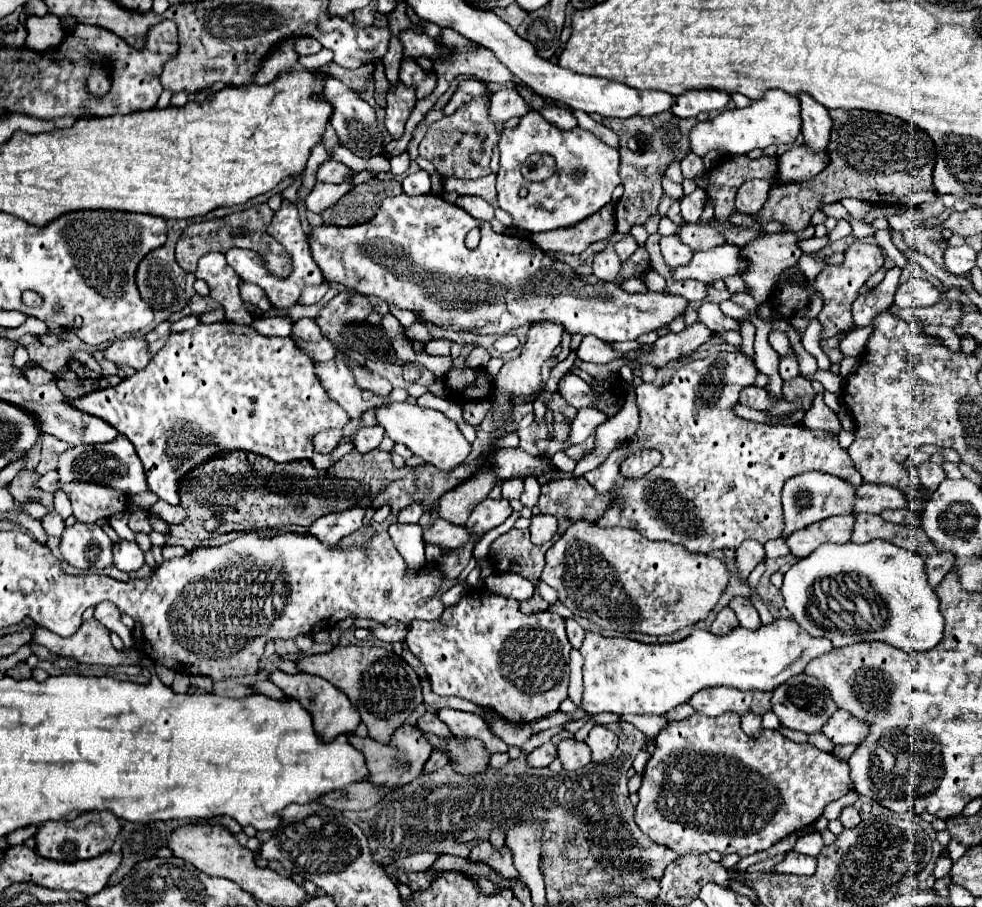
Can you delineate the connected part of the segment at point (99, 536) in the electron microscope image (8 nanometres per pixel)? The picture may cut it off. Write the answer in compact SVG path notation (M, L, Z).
M76 521L72 527L64 527L60 537L60 553L64 561L80 569L104 569L112 565L112 541L96 523Z

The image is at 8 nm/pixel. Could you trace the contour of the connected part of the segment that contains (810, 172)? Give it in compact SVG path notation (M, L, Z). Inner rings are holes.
M802 143L796 149L786 151L780 155L780 179L782 183L794 181L808 181L828 165L828 151L824 153L810 153L810 149Z

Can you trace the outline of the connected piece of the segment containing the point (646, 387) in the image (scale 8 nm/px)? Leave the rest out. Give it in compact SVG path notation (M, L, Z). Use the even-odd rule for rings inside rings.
M718 351L704 359L686 363L664 387L640 383L636 387L636 403L640 409L638 431L620 447L616 447L596 471L584 475L586 481L598 489L598 493L610 493L614 497L612 505L608 507L604 517L600 517L598 525L632 527L652 541L678 543L684 545L690 553L708 555L720 549L738 549L740 543L746 539L756 539L760 543L778 539L784 529L780 503L782 483L796 473L818 469L848 479L852 485L858 487L862 483L862 477L852 465L848 451L840 447L838 437L832 437L832 433L818 429L812 431L806 429L802 423L762 425L742 419L734 413L740 391L752 385L756 375L756 363L744 353ZM636 447L658 447L664 459L642 479L622 477L620 463L626 459L626 455L636 453Z

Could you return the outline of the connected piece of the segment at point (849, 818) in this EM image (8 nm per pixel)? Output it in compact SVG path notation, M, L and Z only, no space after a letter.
M848 805L848 807L842 809L838 821L840 821L844 827L854 827L854 825L860 823L860 815L858 815L858 811L856 811L852 805Z

